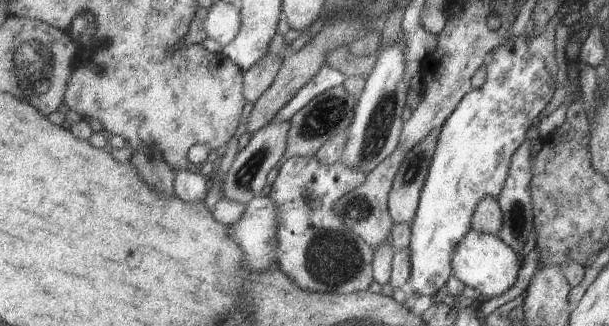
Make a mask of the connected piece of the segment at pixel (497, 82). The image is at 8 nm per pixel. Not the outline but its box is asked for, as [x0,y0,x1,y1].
[410,36,558,296]

